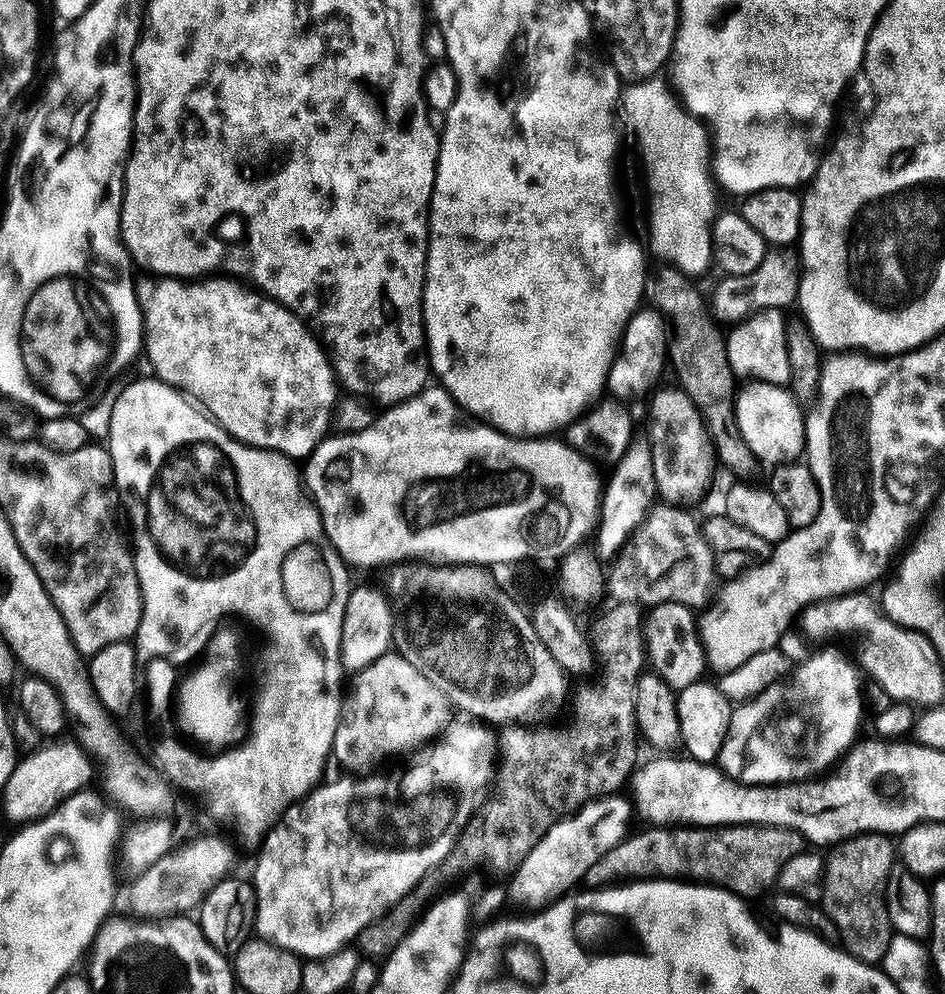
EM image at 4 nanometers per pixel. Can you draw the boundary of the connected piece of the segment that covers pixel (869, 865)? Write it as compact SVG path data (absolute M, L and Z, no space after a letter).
M878 832L853 835L837 844L840 845L833 850L832 857L829 855L826 860L822 907L834 922L843 951L863 964L876 966L881 963L894 935L887 897L888 879L894 863L894 844L887 835Z

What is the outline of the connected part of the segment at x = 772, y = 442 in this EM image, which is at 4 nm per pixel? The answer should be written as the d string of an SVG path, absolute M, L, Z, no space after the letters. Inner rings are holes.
M748 382L734 396L736 429L761 465L790 464L805 455L806 412L788 391L787 387L778 384Z

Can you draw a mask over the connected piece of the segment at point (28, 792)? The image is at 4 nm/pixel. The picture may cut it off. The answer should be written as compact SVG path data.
M75 735L67 736L53 739L35 752L27 753L10 774L2 796L4 812L13 820L13 825L23 826L48 815L67 796L75 796L91 785L88 783L92 780L93 757L86 751L85 745L78 742Z

